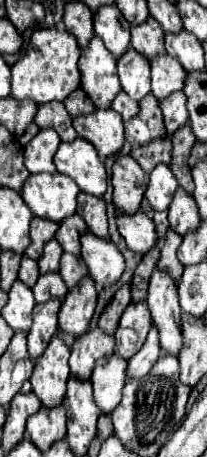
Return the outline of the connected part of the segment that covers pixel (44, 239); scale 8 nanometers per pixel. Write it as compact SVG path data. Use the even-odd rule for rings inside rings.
M34 217L34 223L30 225L30 239L32 239L32 243L30 243L30 249L26 249L24 255L28 255L30 259L38 261L42 257L44 245L54 239L56 231L58 231L58 223Z

